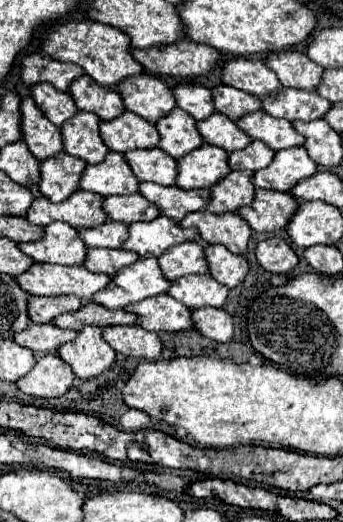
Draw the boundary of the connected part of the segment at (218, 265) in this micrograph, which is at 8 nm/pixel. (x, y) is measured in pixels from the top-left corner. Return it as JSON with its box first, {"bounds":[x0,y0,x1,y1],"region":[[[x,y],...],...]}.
{"bounds":[204,244,250,288],"region":[[[214,244],[214,246],[208,246],[204,252],[210,266],[210,276],[220,284],[228,288],[236,288],[248,276],[248,270],[250,270],[248,260],[240,254],[230,254],[226,246]]]}

